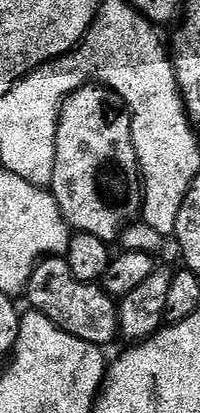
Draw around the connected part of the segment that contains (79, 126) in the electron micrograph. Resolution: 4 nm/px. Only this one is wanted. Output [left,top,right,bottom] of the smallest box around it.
[49,84,143,243]

